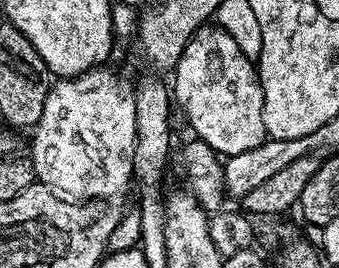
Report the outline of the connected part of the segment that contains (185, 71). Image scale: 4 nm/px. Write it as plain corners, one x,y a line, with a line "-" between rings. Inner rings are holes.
216,25
198,27
183,49
172,75
172,98
178,108
181,106
190,129
194,131
192,134
211,145
218,155
228,157
247,153
247,149
255,149
265,142
261,77
254,60
240,51
231,33

